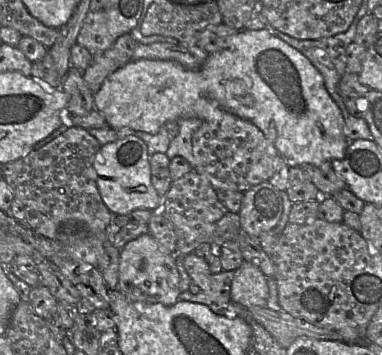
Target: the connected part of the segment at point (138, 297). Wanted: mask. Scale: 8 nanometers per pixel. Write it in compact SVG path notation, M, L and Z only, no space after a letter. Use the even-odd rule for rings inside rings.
M150 233L129 241L120 252L118 290L132 302L174 305L180 300L181 294L175 254L165 251Z

